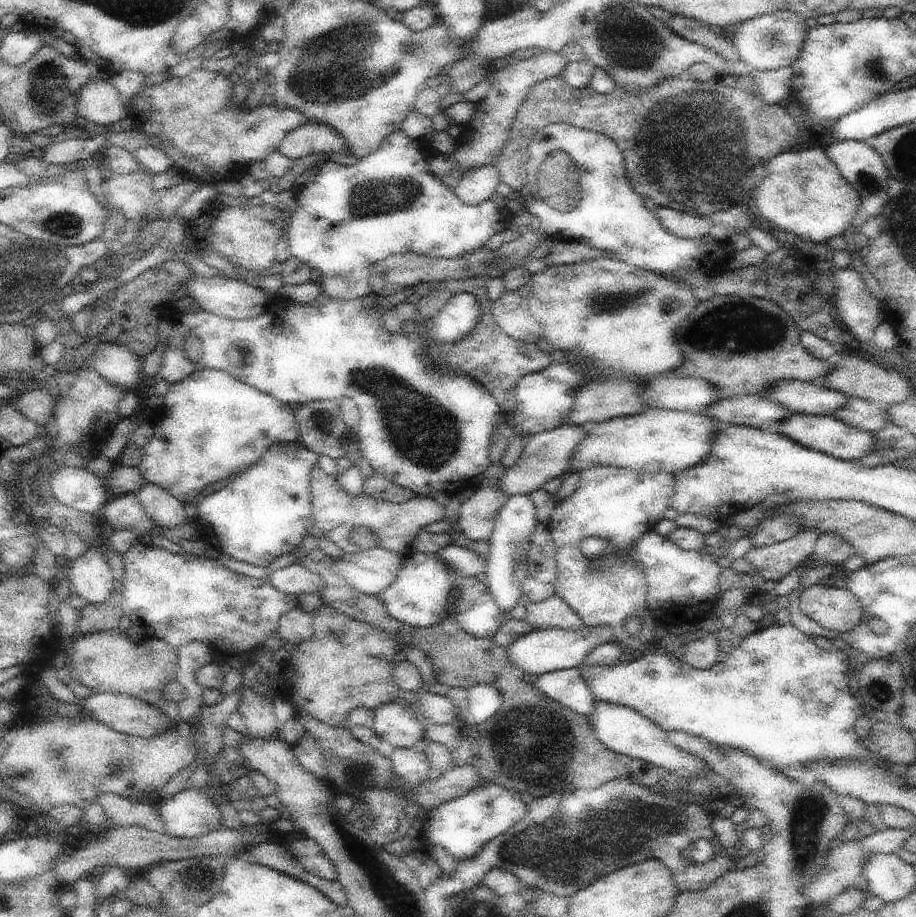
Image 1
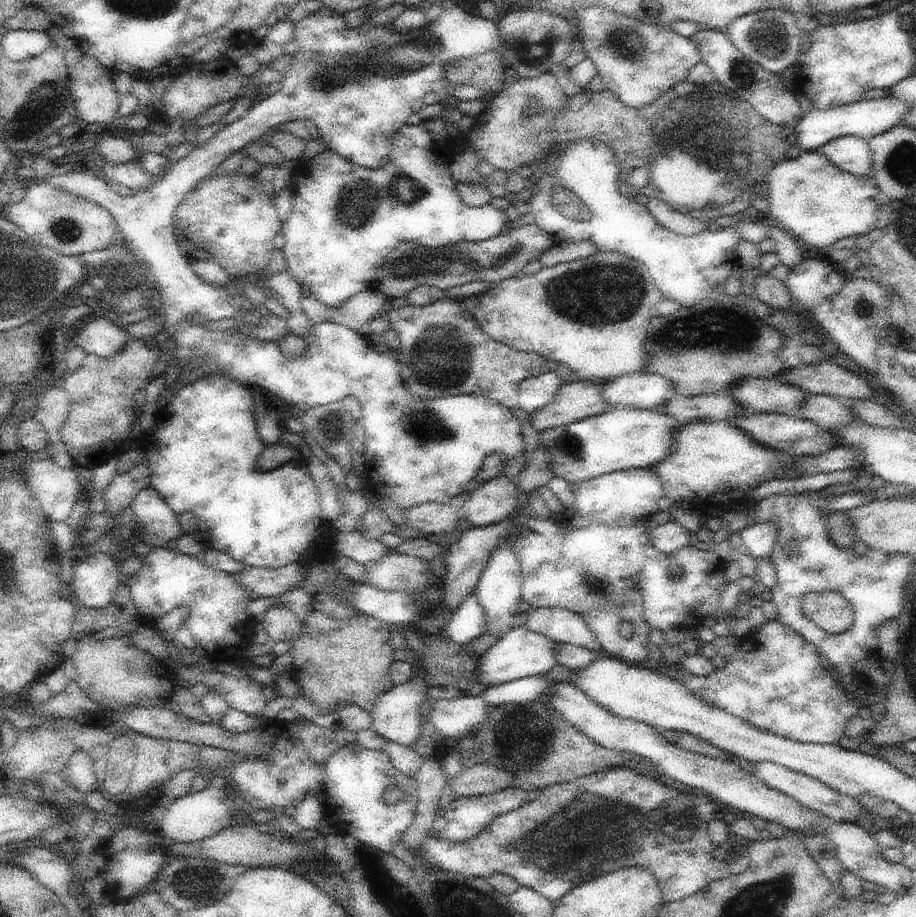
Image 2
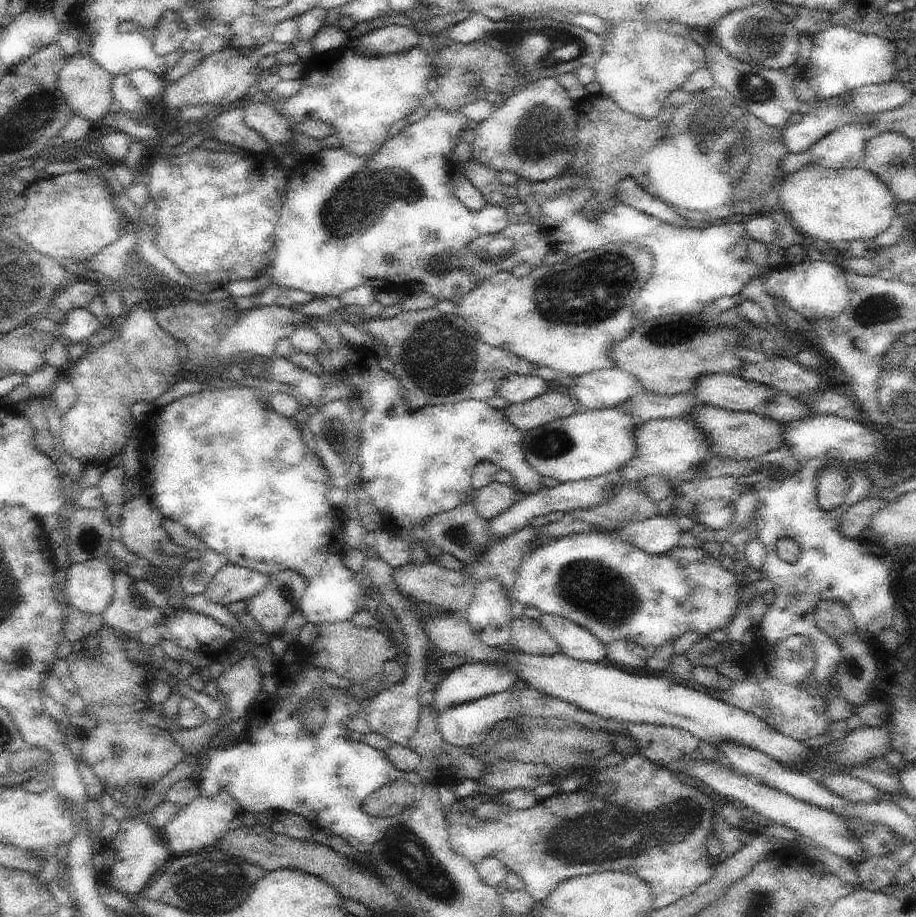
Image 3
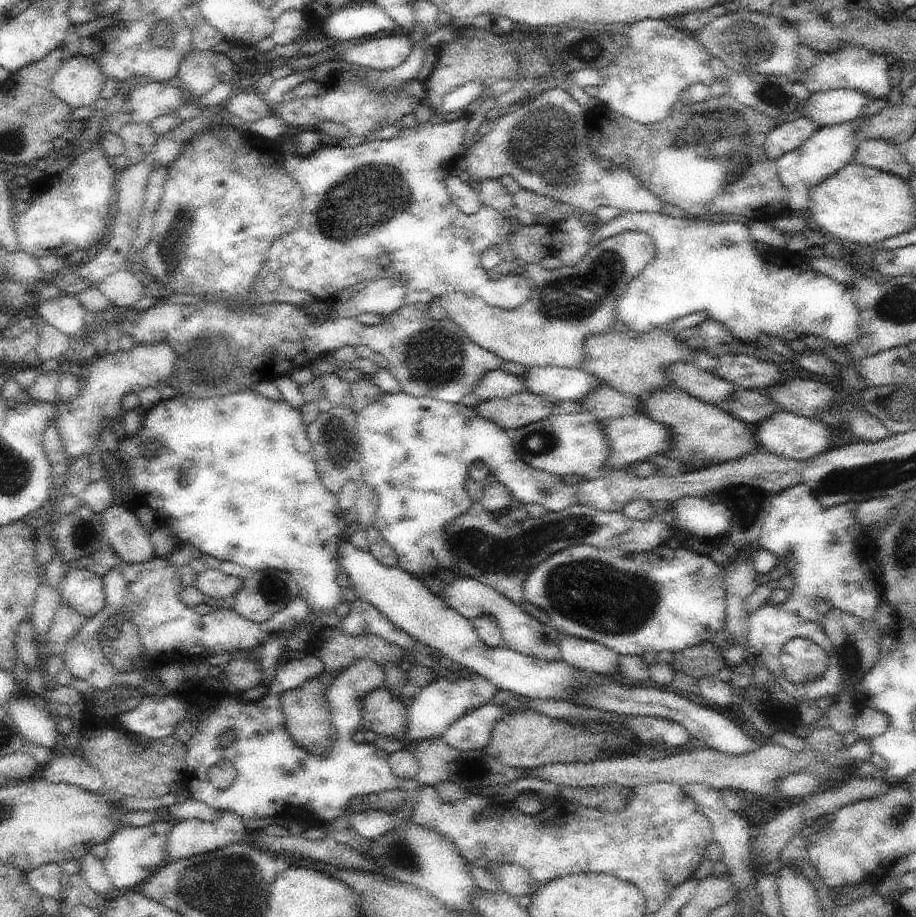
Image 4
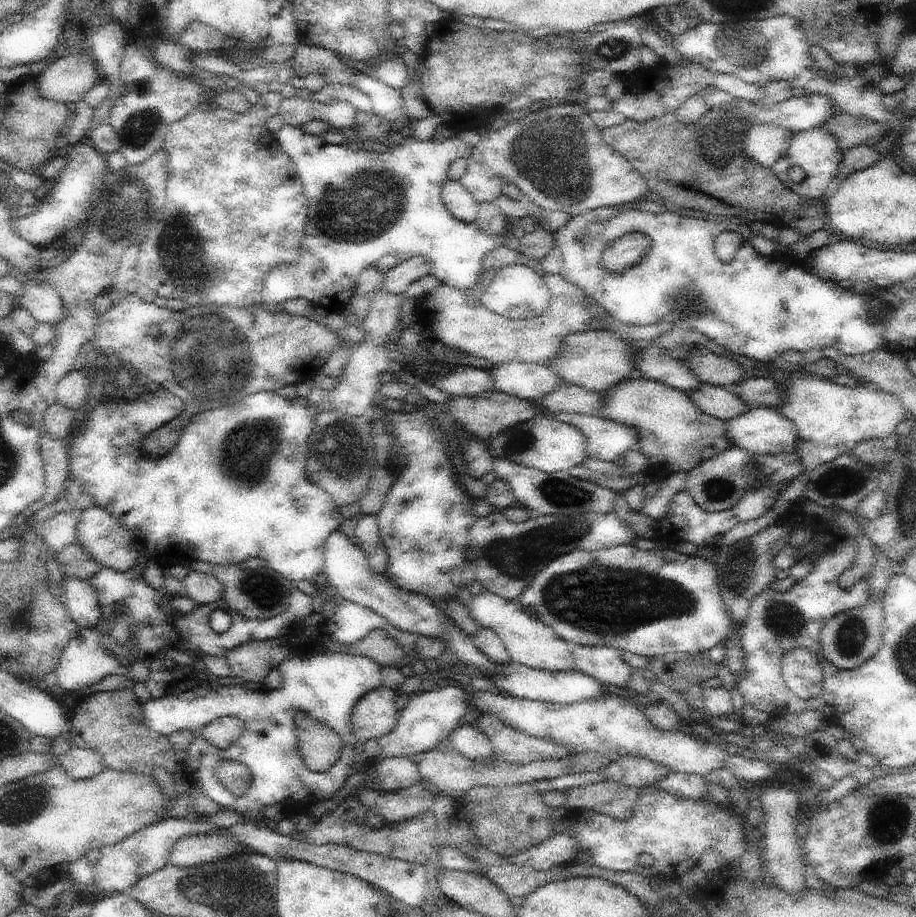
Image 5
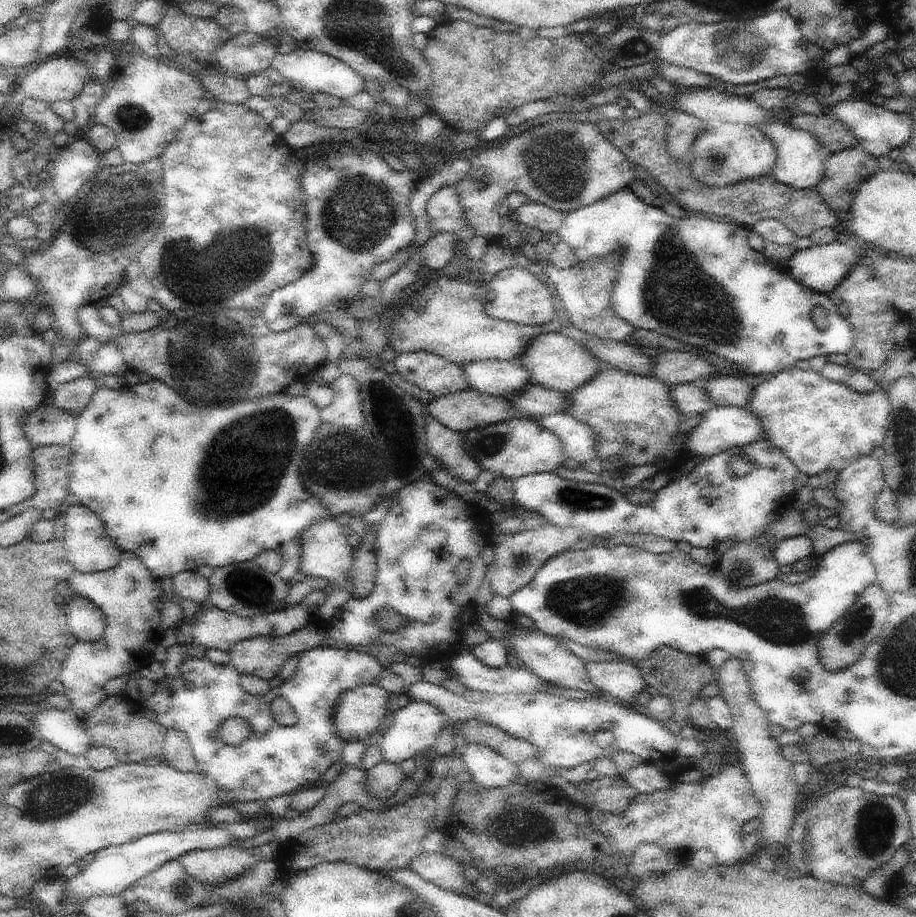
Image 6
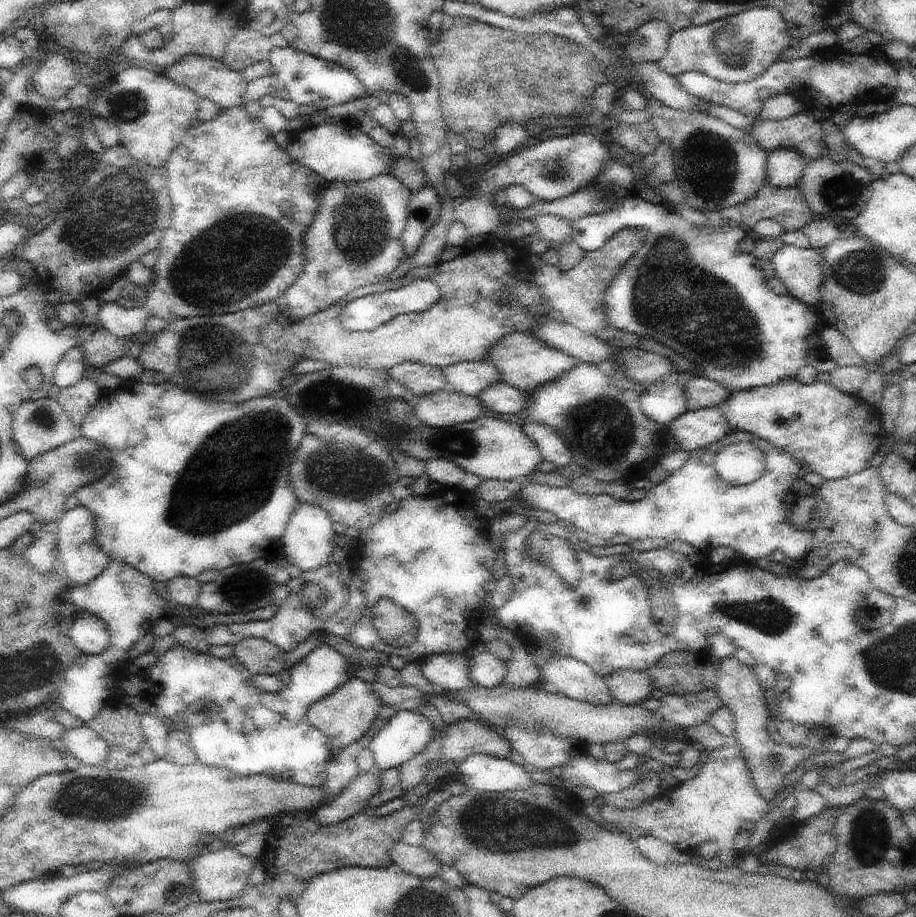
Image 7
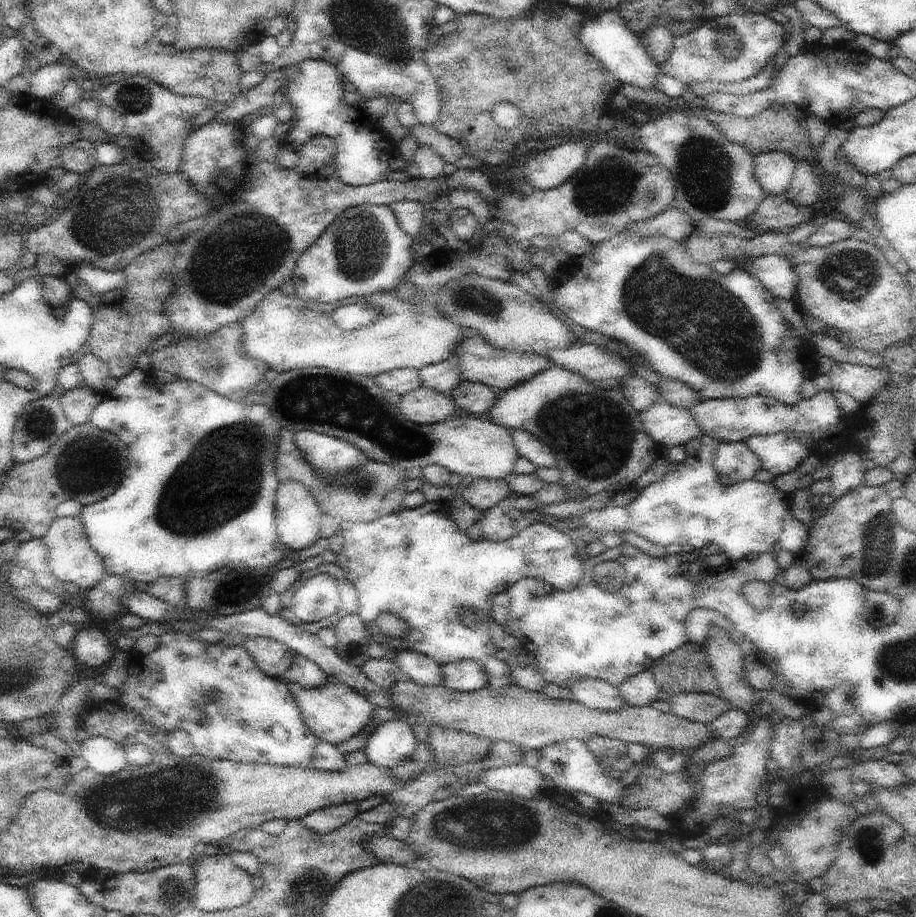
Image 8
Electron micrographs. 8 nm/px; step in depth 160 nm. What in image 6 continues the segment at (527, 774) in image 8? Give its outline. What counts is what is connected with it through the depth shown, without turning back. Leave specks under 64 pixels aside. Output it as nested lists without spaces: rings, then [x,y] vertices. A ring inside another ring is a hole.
[[[459,739],[458,750],[472,780],[484,788],[513,786],[520,781],[519,765],[505,759],[486,745]]]

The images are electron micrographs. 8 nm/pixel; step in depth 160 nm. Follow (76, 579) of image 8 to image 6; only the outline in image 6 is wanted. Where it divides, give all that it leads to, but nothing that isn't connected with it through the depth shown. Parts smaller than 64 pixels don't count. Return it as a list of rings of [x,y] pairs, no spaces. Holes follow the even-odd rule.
[[[80,503],[65,506],[61,513],[64,515],[65,536],[63,541],[67,550],[67,559],[75,572],[107,571],[118,564],[122,551],[109,539],[104,523],[97,514]]]

